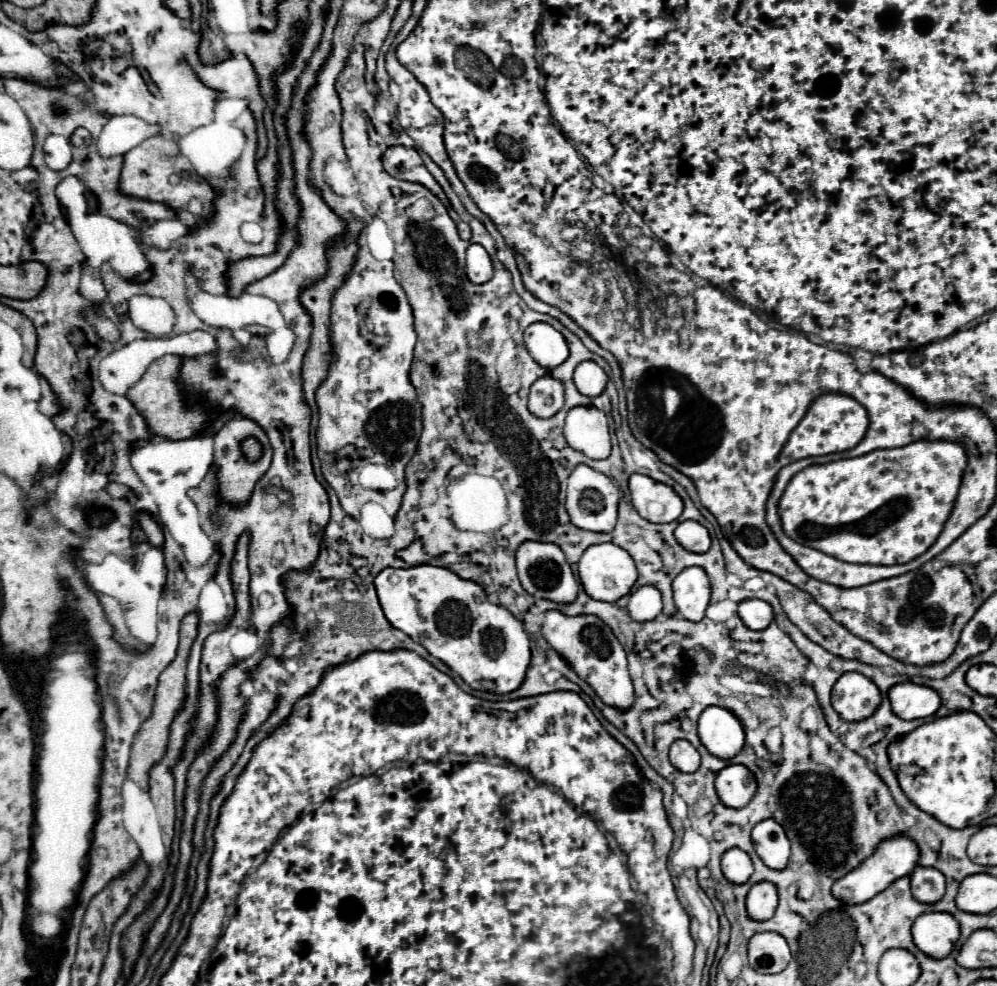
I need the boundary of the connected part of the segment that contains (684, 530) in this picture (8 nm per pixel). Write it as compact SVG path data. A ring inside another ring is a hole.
M683 521L675 529L675 539L679 545L691 553L705 553L711 547L711 537L703 525L697 521Z

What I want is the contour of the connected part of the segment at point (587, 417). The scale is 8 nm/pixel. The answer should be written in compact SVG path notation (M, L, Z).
M593 405L573 407L567 413L563 433L569 447L585 453L591 459L607 459L611 453L607 417Z

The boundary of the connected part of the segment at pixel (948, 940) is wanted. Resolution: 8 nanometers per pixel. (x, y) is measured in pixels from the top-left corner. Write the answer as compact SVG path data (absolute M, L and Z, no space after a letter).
M925 913L913 923L913 941L929 957L947 957L959 939L959 923L949 913Z

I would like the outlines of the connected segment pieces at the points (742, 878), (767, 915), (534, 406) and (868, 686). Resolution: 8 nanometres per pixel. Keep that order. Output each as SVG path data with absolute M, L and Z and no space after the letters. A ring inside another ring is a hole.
M729 849L721 859L721 871L727 881L741 885L741 883L749 881L751 873L753 873L753 863L751 863L749 855L743 853L741 849Z
M761 881L751 887L747 893L747 917L753 921L767 921L773 917L777 909L777 889L773 883Z
M553 375L539 377L529 391L529 411L535 417L553 417L563 407L563 385Z
M843 673L833 685L831 703L845 721L861 721L875 713L881 703L881 693L861 673Z

